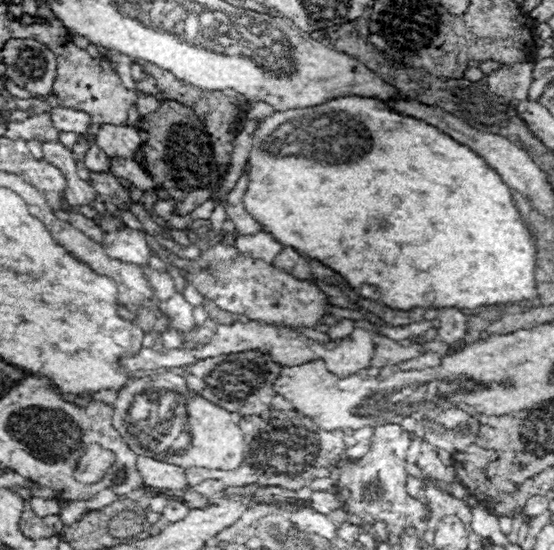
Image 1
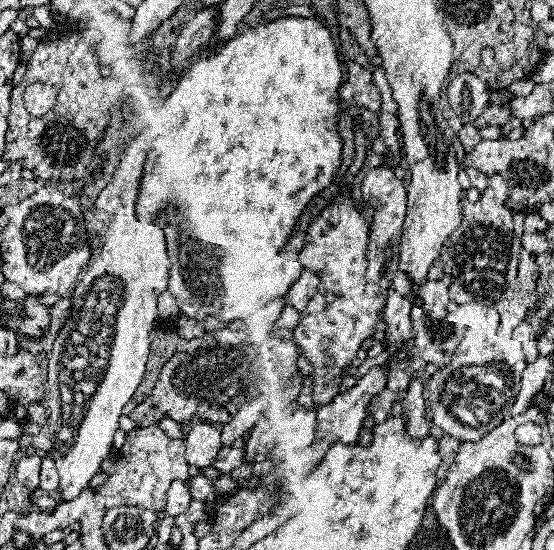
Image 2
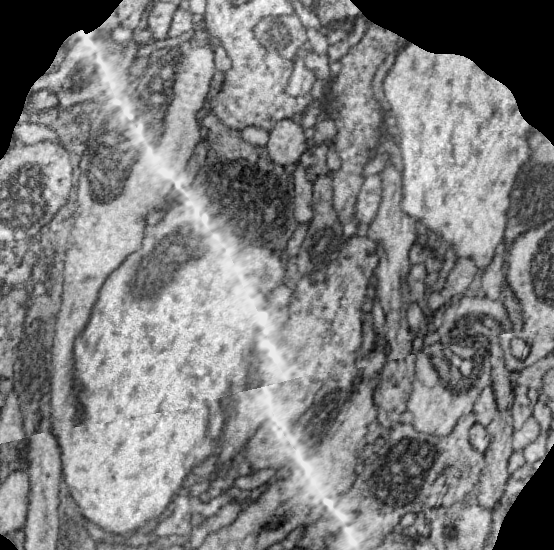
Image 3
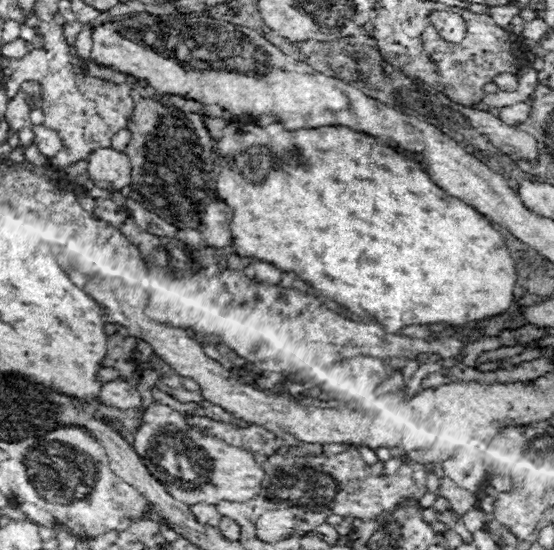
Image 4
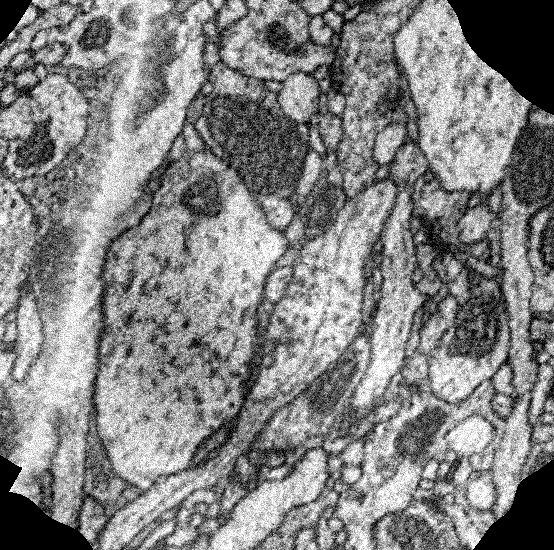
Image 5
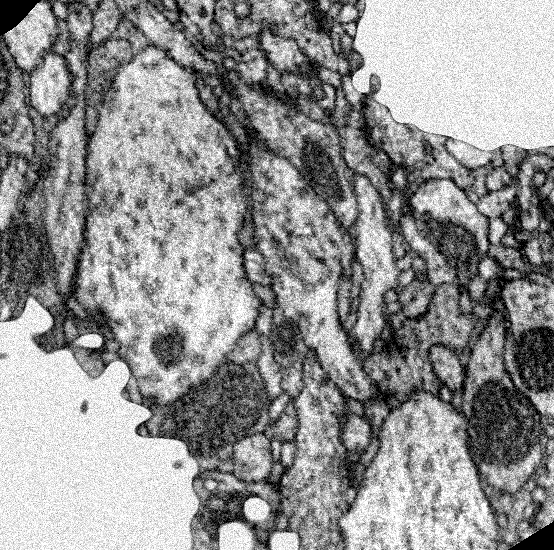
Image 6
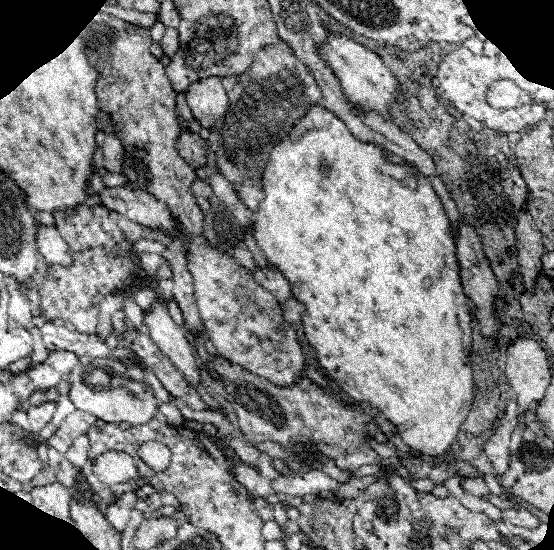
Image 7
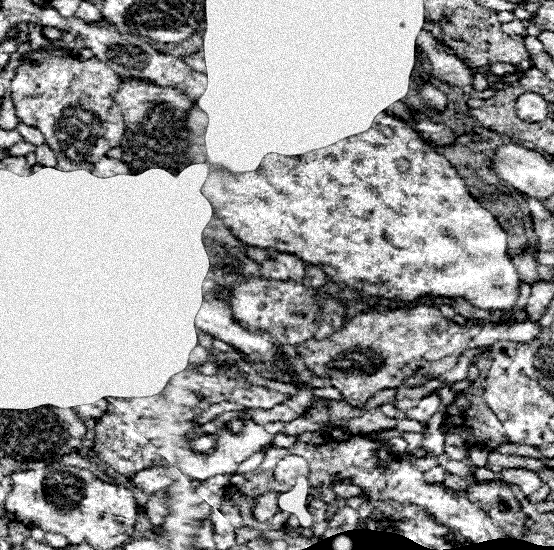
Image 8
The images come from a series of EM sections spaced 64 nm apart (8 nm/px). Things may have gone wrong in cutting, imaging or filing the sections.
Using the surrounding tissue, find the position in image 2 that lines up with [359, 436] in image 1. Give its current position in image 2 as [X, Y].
[469, 187]

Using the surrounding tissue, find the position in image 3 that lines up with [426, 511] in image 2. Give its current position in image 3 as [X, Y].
[513, 221]

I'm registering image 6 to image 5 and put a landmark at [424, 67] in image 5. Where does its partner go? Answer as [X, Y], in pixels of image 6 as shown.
[369, 506]

